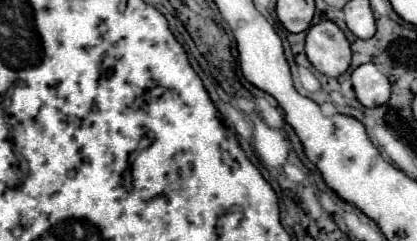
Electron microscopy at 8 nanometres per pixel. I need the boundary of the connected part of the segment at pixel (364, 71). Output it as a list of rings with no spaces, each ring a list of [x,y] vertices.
[[[371,62],[357,66],[351,74],[351,82],[357,94],[357,100],[367,108],[381,106],[389,100],[389,92],[391,92],[389,80]]]

